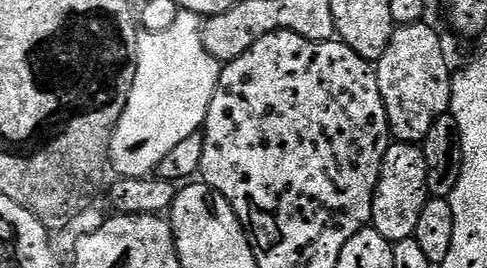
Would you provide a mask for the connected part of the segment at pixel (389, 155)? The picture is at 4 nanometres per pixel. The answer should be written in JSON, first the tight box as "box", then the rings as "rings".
{"box":[371,141,429,244],"rings":[[[393,141],[380,165],[380,179],[372,201],[371,229],[378,231],[393,244],[413,237],[418,228],[418,216],[429,200],[426,184],[426,156],[419,145]]]}

